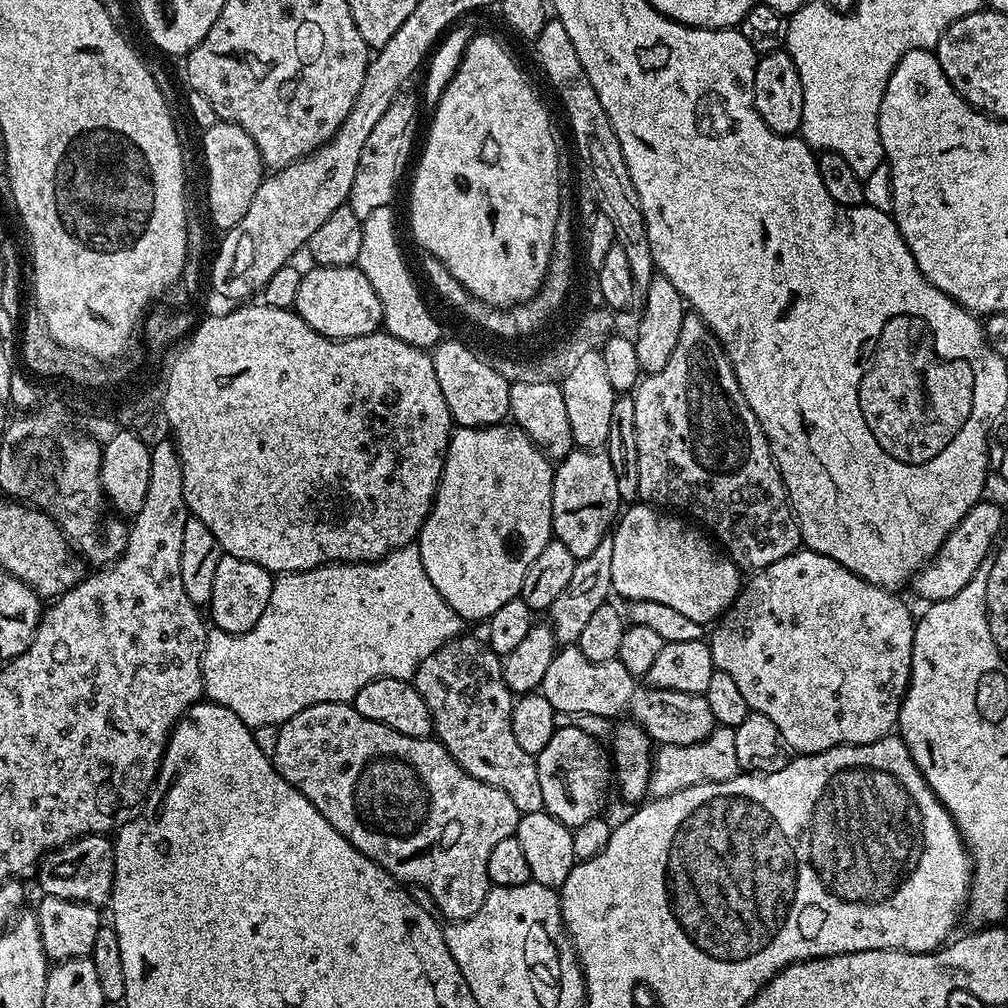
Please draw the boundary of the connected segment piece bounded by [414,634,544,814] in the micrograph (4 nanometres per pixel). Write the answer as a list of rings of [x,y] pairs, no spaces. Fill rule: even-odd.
[[[461,634],[454,640],[447,640],[426,662],[418,666],[414,683],[418,694],[426,702],[432,715],[432,727],[435,739],[443,744],[444,749],[474,778],[486,782],[490,786],[498,786],[498,790],[506,790],[514,801],[514,806],[523,814],[525,812],[543,812],[542,785],[538,782],[538,766],[535,756],[526,754],[522,746],[518,746],[512,729],[512,713],[505,708],[488,708],[488,692],[508,692],[503,678],[501,657],[488,647],[483,639],[475,640],[472,636]]]

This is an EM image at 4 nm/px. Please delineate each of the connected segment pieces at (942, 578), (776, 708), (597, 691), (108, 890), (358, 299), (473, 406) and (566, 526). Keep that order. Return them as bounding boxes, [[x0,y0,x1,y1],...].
[[910,498,1004,602],[710,550,916,754],[539,646,718,746],[39,834,116,909],[294,266,384,340],[430,339,510,428],[552,450,622,560]]

